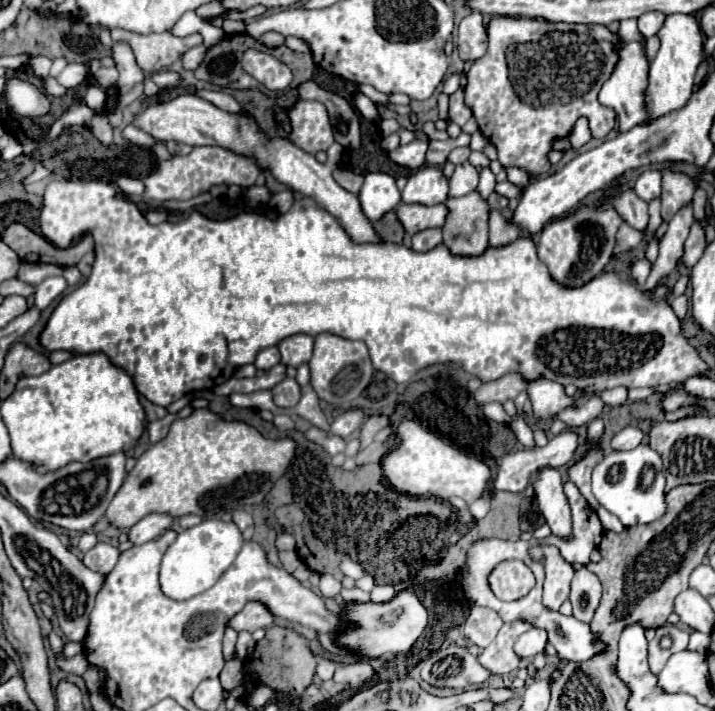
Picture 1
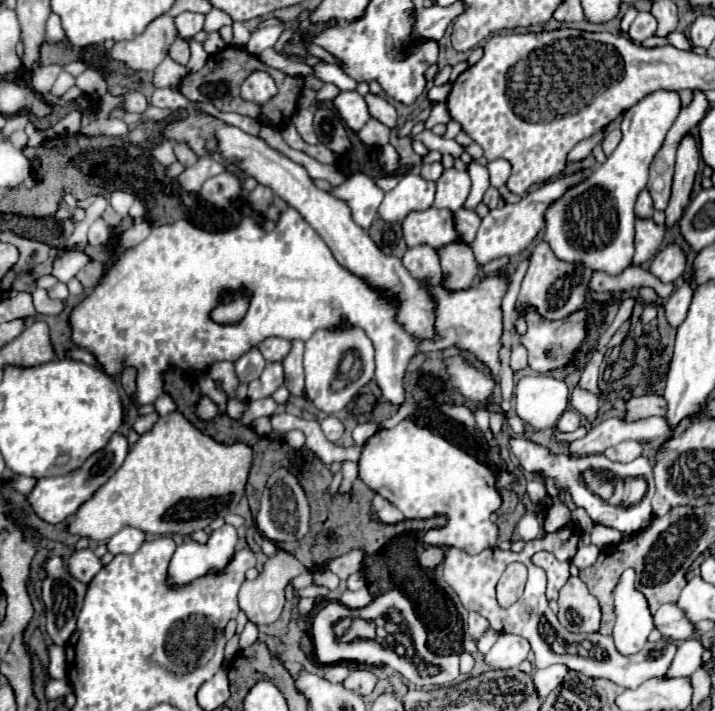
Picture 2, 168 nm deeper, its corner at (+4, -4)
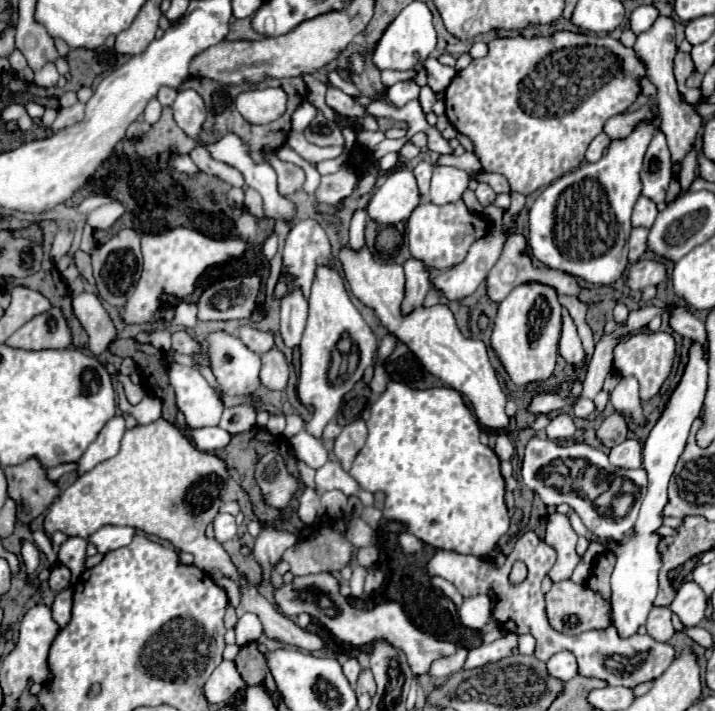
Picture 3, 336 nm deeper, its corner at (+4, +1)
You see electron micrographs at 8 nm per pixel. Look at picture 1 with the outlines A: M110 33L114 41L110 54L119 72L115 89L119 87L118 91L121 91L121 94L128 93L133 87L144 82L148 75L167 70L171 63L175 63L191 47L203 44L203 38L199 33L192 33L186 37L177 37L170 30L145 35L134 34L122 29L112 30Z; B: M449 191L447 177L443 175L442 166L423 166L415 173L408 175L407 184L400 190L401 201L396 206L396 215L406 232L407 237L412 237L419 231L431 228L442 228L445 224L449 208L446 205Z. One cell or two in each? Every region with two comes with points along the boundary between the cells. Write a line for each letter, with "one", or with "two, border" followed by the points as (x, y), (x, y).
A: two, border (114, 43), (118, 41), (123, 42), (132, 52), (136, 64), (147, 75)
B: two, border (400, 203), (427, 205), (440, 202), (445, 203)

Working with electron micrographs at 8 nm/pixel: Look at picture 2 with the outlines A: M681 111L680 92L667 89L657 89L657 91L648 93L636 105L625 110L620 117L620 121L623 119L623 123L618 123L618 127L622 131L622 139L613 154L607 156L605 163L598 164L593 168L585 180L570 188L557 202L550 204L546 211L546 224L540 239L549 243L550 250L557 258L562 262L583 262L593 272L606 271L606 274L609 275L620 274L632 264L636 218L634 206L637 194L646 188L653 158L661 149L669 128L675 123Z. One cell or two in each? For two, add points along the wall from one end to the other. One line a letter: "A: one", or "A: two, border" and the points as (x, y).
A: one

